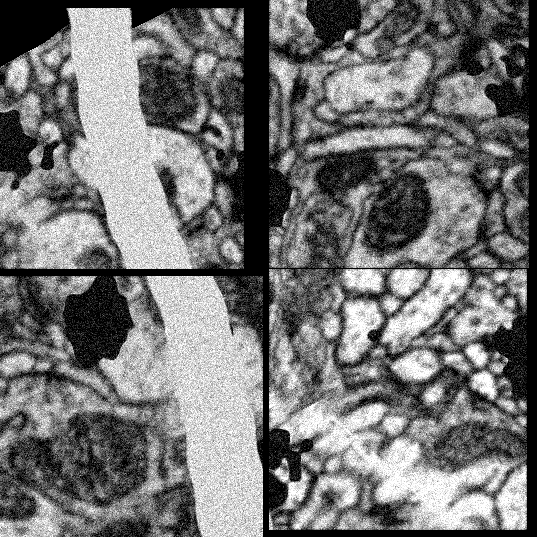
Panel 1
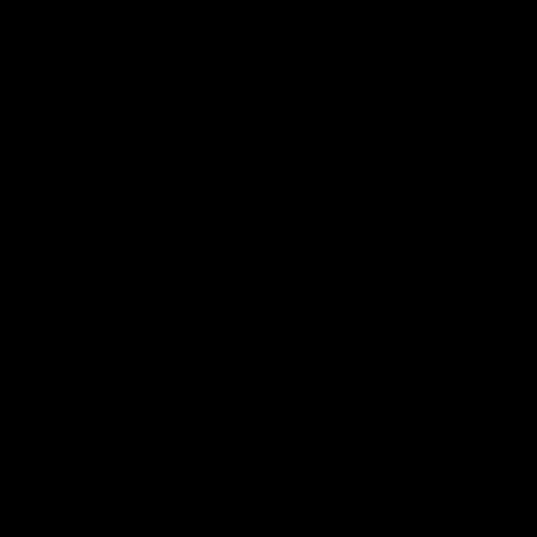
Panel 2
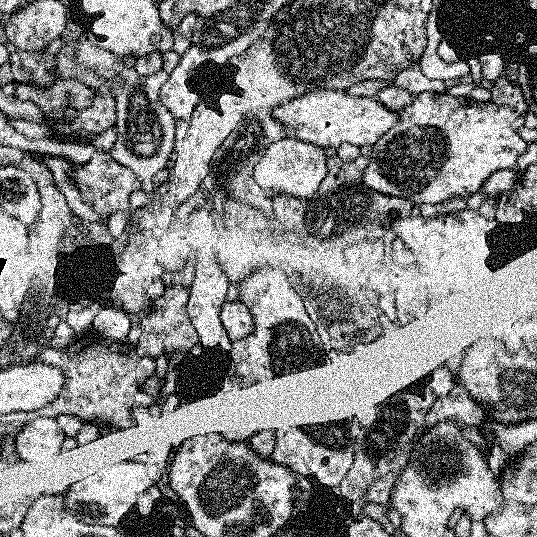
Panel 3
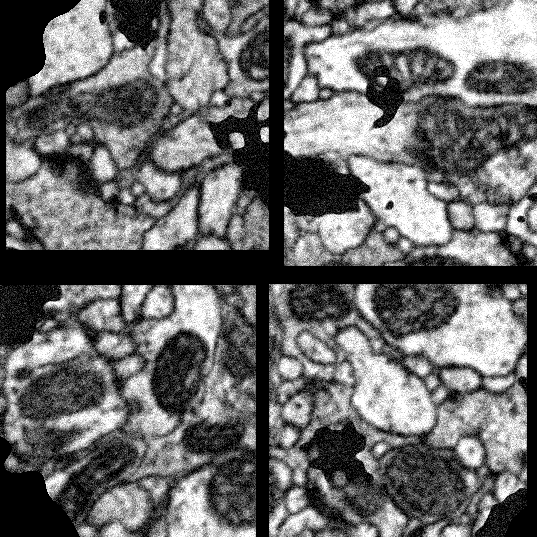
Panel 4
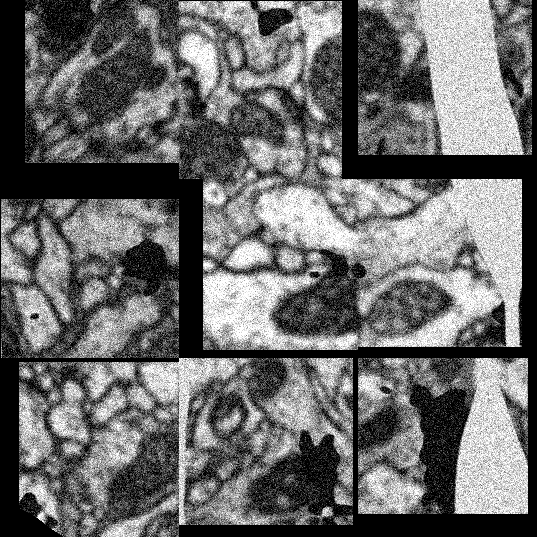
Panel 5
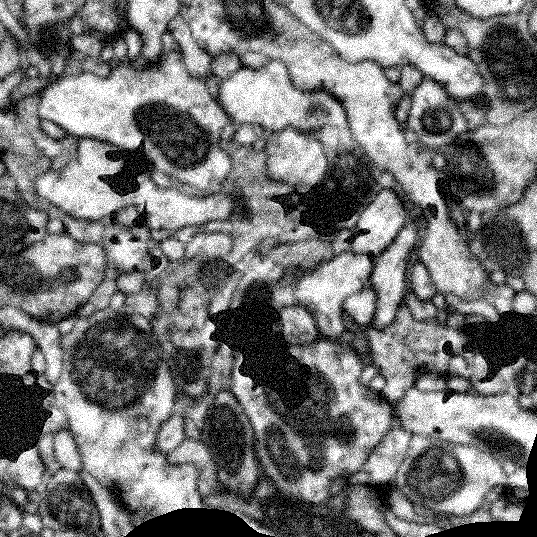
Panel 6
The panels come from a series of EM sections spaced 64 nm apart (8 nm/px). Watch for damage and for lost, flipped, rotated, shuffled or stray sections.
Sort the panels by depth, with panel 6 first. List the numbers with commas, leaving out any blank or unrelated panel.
6, 5, 4, 3, 1

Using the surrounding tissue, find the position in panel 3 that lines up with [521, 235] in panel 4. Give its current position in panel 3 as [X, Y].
[448, 75]

